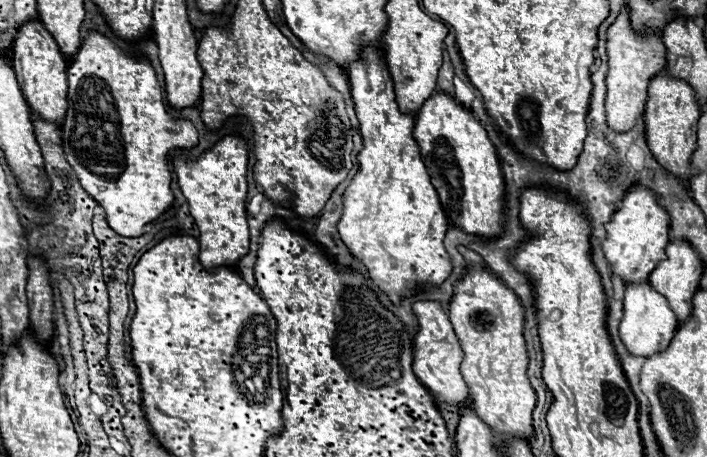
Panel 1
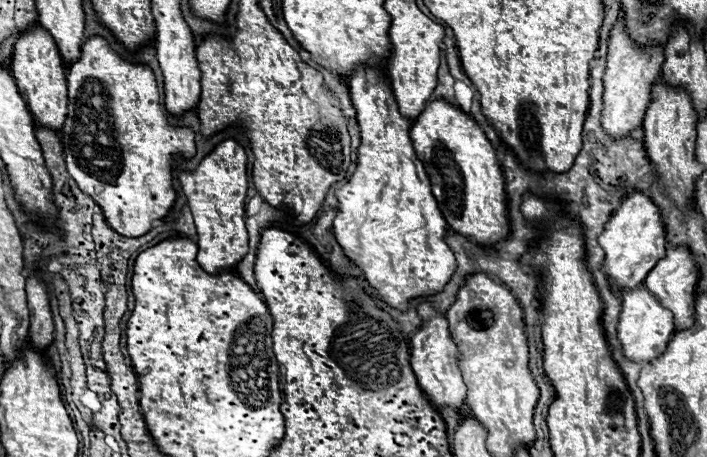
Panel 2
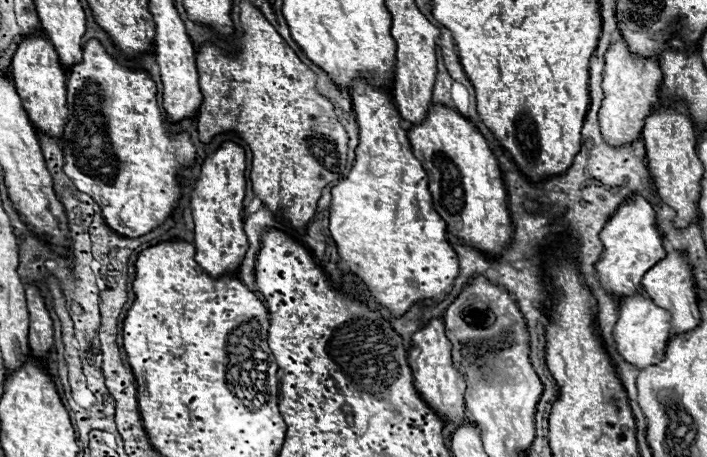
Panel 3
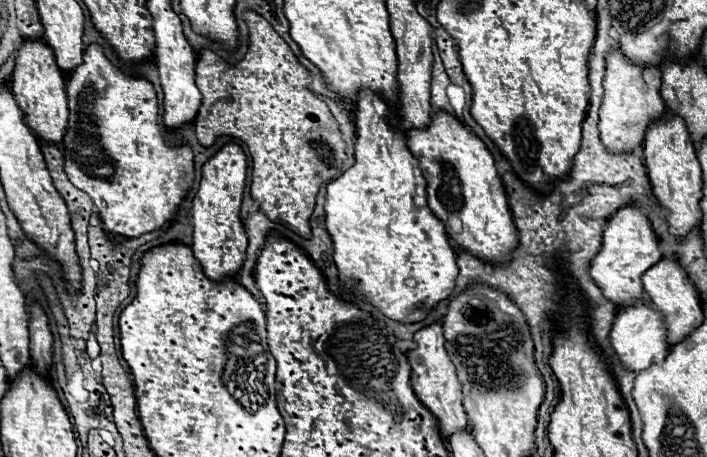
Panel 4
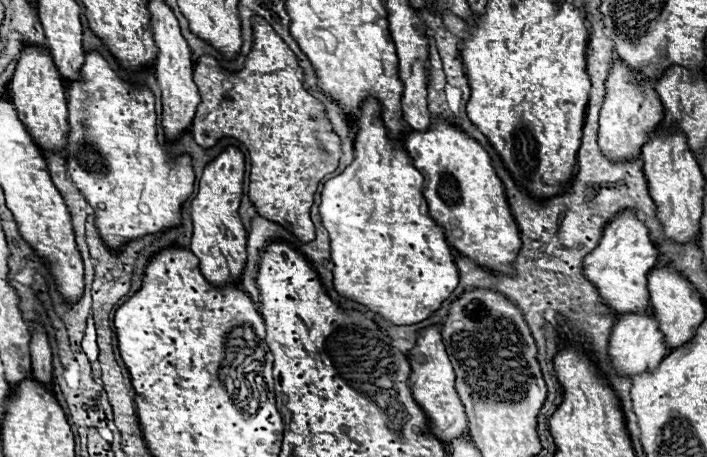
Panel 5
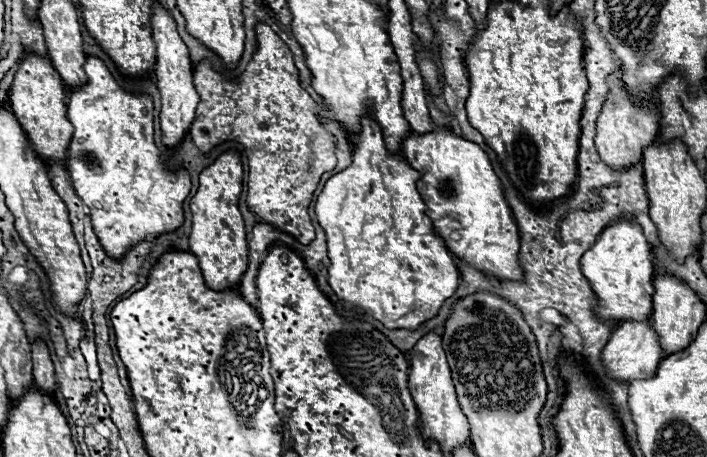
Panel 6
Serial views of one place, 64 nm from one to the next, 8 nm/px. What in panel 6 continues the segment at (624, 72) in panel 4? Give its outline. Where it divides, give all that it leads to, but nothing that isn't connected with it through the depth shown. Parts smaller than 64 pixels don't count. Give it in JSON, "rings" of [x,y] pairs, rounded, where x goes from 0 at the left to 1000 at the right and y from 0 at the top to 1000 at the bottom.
{"rings":[[[871,153],[860,171],[860,188],[863,188],[863,214],[868,232],[851,236],[846,254],[846,289],[843,289],[840,311],[857,363],[866,363],[866,372],[888,372],[908,350],[911,324],[922,319],[931,302],[931,232],[925,223],[902,232],[885,201],[883,184],[877,179],[877,153]]]}

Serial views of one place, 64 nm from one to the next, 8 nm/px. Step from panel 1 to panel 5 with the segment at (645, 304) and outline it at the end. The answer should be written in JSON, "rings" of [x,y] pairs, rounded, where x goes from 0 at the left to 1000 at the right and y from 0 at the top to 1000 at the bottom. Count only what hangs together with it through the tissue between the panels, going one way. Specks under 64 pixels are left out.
{"rings":[[[880,687],[863,731],[863,753],[860,753],[860,783],[863,796],[868,801],[868,810],[880,823],[902,823],[911,814],[925,810],[925,801],[931,801],[931,792],[936,792],[936,783],[945,775],[942,757],[939,757],[939,740],[936,726],[931,722],[931,705],[925,696],[925,687]]]}

